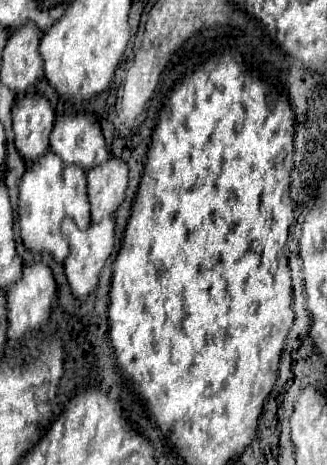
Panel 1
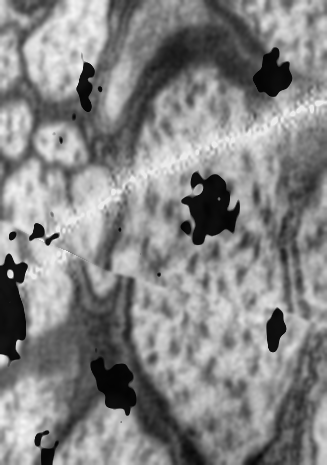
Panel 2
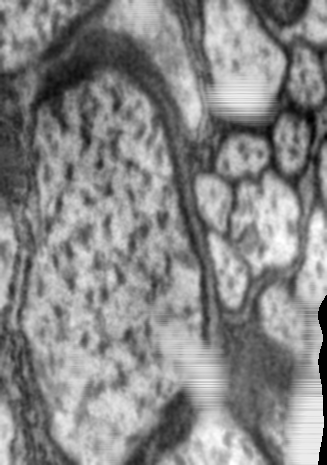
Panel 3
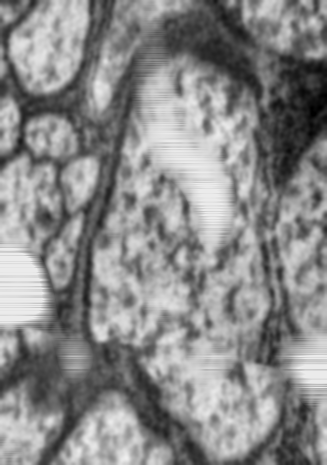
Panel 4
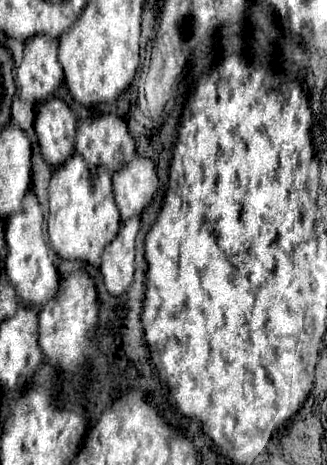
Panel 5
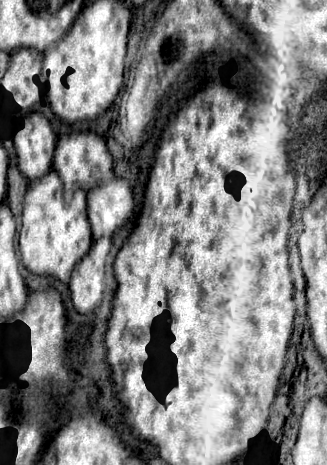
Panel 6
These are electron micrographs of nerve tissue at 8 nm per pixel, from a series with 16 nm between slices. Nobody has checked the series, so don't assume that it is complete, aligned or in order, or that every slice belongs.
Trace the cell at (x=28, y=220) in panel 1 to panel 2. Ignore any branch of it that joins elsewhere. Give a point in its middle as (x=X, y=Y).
(x=31, y=196)

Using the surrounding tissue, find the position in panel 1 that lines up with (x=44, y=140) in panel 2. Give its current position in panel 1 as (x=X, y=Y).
(x=63, y=140)

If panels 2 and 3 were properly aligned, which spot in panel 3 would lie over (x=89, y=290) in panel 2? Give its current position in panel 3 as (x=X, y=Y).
(x=245, y=302)

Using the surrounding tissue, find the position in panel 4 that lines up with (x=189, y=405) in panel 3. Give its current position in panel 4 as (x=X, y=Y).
(x=138, y=389)

